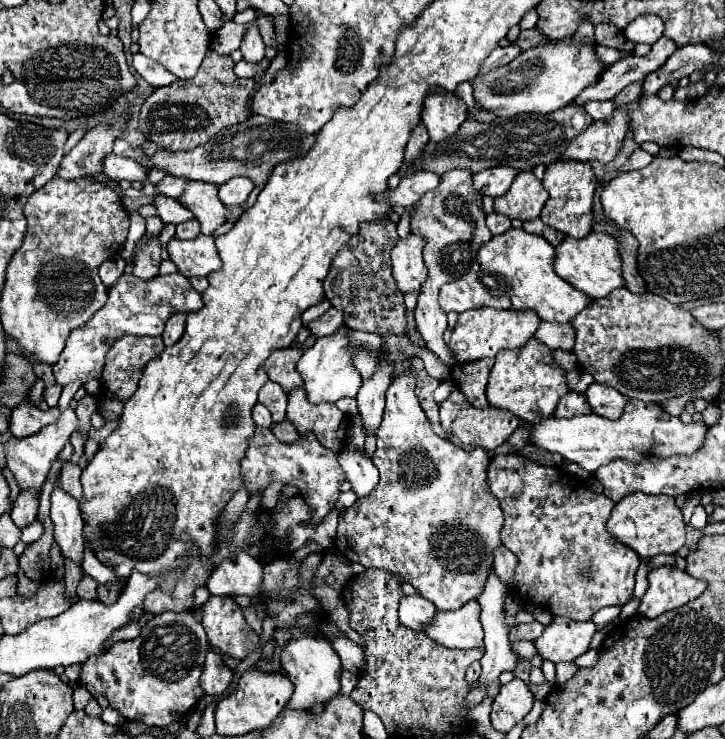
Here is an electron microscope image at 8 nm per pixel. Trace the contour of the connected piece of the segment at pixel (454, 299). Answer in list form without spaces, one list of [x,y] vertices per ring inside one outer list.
[[[508,229],[502,235],[494,235],[480,247],[478,259],[462,279],[446,283],[440,289],[440,307],[450,313],[462,313],[476,307],[536,311],[542,321],[570,323],[582,309],[590,305],[590,297],[582,291],[566,285],[554,271],[556,249],[540,235],[530,235],[524,229]]]

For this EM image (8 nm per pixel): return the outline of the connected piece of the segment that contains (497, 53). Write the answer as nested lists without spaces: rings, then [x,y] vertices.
[[[514,43],[508,45],[508,47],[496,47],[496,49],[486,57],[486,61],[482,63],[482,71],[480,71],[478,77],[486,75],[488,71],[492,71],[492,69],[496,69],[496,67],[508,65],[508,63],[514,61],[520,53],[522,53],[522,49],[520,49],[518,45],[514,45]]]

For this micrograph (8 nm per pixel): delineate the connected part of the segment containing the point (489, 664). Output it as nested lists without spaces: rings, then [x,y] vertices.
[[[494,571],[488,573],[488,579],[484,583],[484,589],[482,593],[476,597],[478,605],[480,605],[480,623],[482,623],[482,629],[484,629],[484,643],[486,643],[486,651],[484,651],[484,657],[480,659],[482,663],[482,675],[478,679],[480,685],[486,685],[488,687],[488,695],[490,697],[496,697],[498,691],[500,691],[500,673],[502,671],[512,671],[518,663],[518,655],[510,649],[510,641],[508,641],[508,633],[510,629],[506,627],[504,623],[504,599],[508,597],[508,587],[496,577]]]

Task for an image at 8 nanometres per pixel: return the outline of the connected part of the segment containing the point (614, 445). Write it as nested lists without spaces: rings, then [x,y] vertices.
[[[630,401],[624,409],[624,415],[616,421],[610,421],[600,415],[578,415],[572,419],[548,417],[538,425],[532,425],[530,443],[552,453],[560,453],[564,459],[570,459],[594,473],[598,467],[614,461],[626,459],[630,463],[642,463],[646,457],[672,457],[672,455],[694,455],[704,447],[708,433],[706,423],[682,423],[678,417],[662,415],[662,407],[656,403]]]

